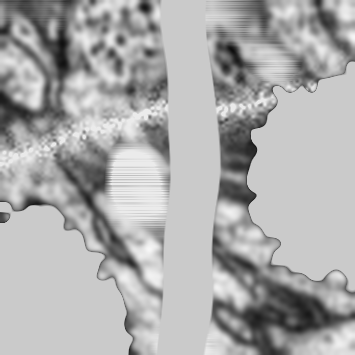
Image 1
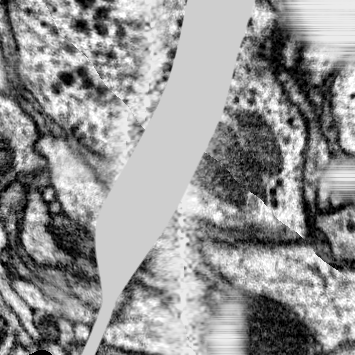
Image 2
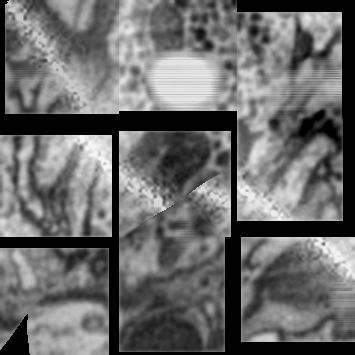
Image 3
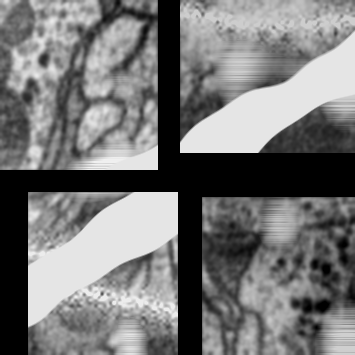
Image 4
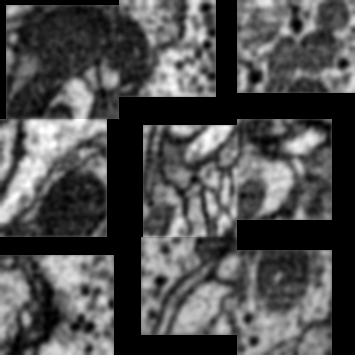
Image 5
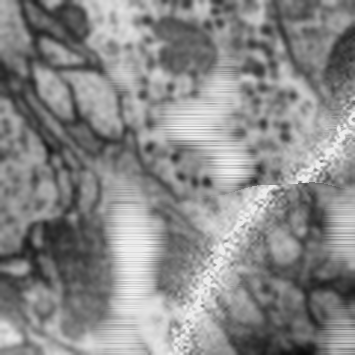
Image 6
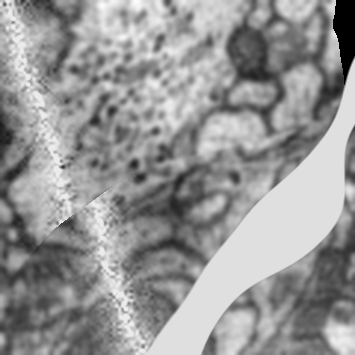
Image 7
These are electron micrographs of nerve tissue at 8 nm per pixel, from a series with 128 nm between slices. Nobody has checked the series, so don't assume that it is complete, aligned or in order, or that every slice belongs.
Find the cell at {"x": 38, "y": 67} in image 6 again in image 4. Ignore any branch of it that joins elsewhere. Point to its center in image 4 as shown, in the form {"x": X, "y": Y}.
{"x": 99, "y": 118}

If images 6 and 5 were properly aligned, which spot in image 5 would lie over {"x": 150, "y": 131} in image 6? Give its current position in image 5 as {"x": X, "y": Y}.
{"x": 319, "y": 270}

